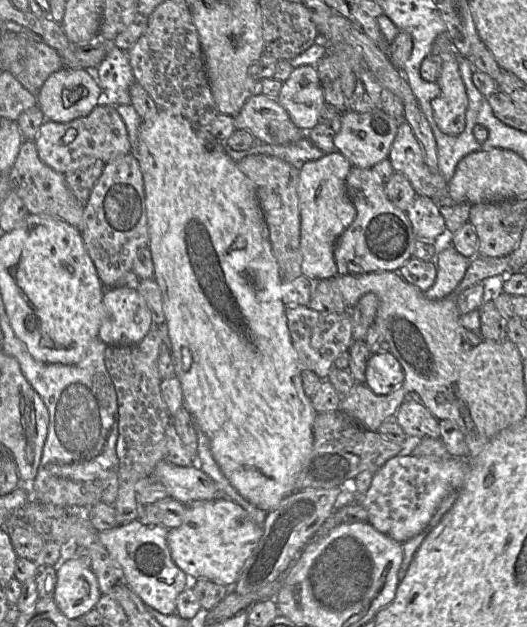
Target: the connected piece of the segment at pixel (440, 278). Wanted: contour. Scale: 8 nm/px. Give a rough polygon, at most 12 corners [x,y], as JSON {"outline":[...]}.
{"outline":[[448,241],[435,257],[436,279],[424,292],[430,300],[451,295],[471,259]]}

